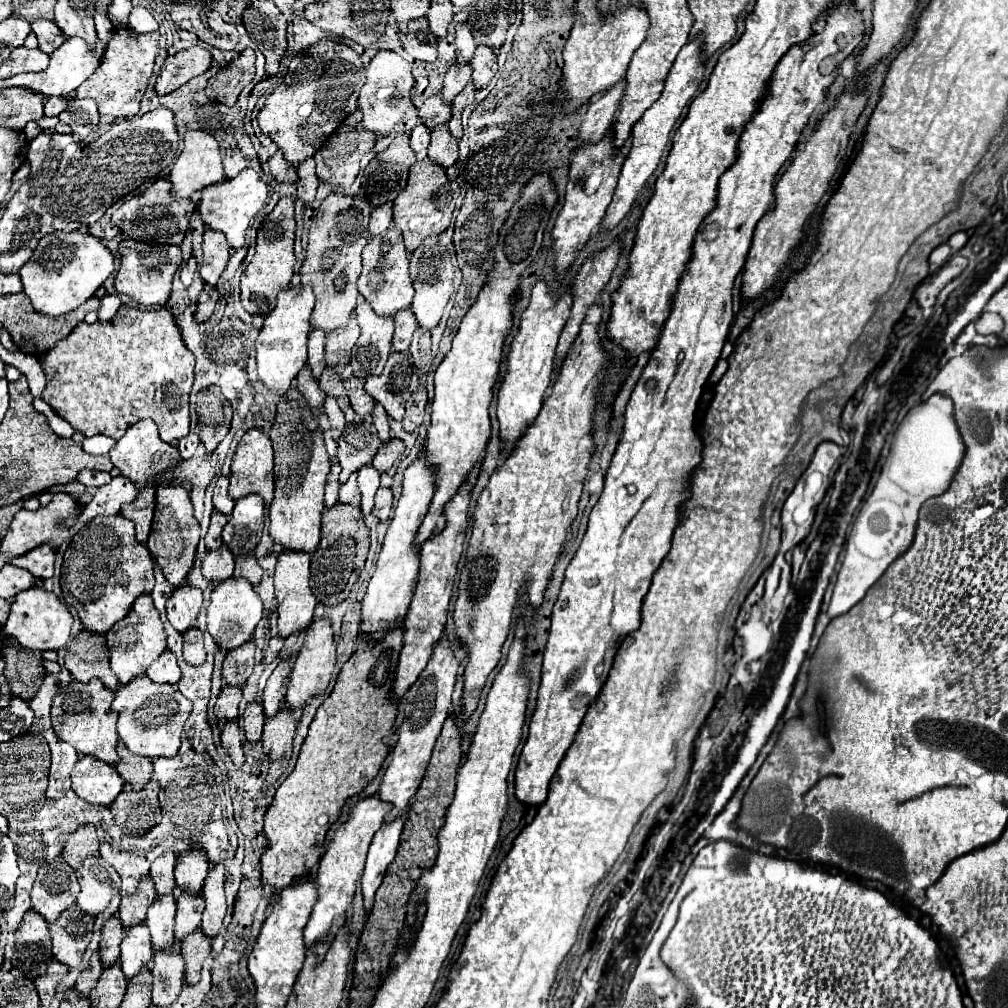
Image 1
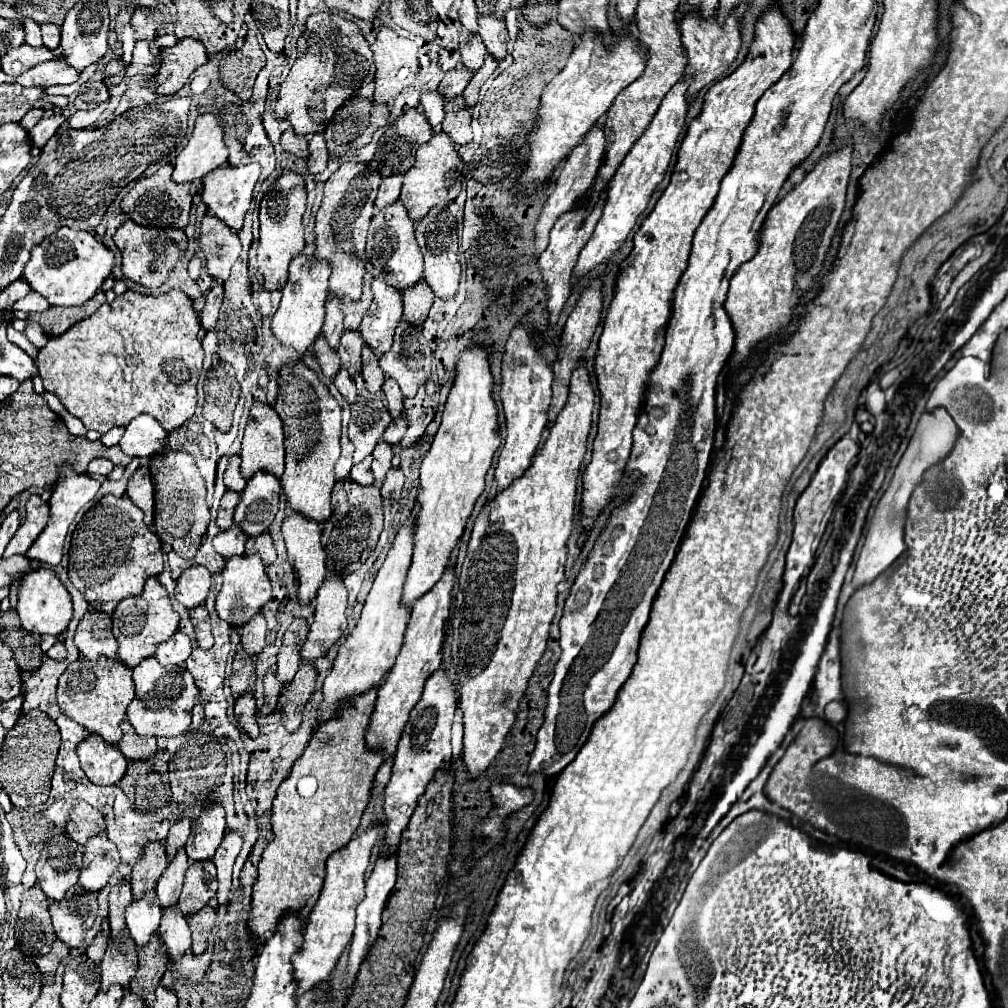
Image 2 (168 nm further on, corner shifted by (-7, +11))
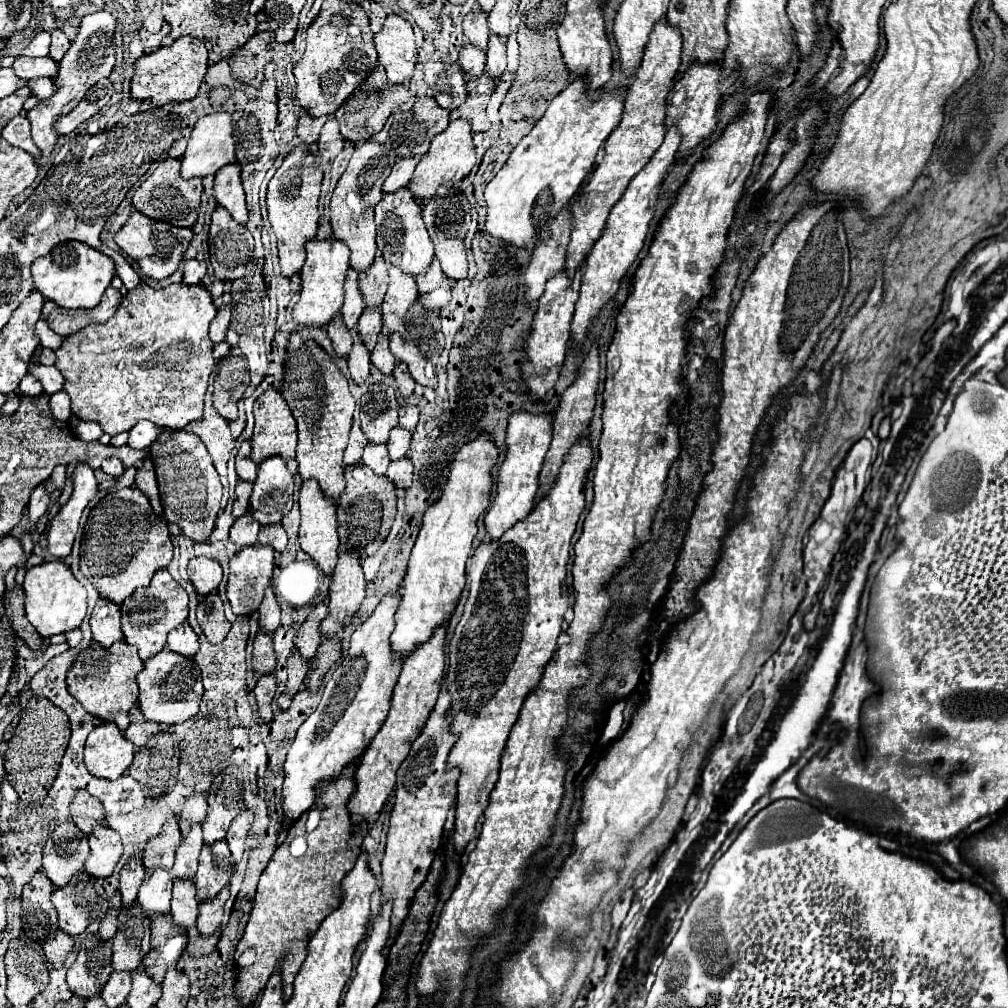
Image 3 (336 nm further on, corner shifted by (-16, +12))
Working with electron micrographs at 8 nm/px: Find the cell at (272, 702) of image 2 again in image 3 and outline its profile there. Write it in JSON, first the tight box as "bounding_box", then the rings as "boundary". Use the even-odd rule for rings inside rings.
{"bounding_box":[278,651,310,709],"boundary":[[[294,651],[288,657],[288,681],[286,681],[284,693],[278,697],[278,705],[282,709],[286,709],[292,701],[292,697],[298,693],[300,685],[304,683],[304,677],[306,677],[308,669],[310,669],[310,663],[306,659],[302,659],[302,655],[298,651]]]}

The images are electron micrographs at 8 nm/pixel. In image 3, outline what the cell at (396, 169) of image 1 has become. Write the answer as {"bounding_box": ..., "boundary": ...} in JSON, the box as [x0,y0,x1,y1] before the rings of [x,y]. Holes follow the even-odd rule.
{"bounding_box":[386,97,450,157],"boundary":[[[418,97],[410,111],[396,115],[386,143],[402,157],[422,157],[434,135],[448,127],[448,121],[450,111],[442,109],[434,97]]]}

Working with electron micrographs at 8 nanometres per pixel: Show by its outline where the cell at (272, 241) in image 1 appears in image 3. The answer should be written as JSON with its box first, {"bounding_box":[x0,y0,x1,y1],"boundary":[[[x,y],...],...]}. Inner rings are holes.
{"bounding_box":[266,145,324,277],"boundary":[[[298,145],[288,151],[284,163],[268,183],[268,197],[266,197],[268,217],[278,239],[280,267],[284,277],[292,277],[294,273],[300,271],[306,259],[304,245],[308,239],[316,235],[316,229],[318,229],[318,197],[320,197],[324,171],[314,161],[316,157],[308,151],[308,147]]]}

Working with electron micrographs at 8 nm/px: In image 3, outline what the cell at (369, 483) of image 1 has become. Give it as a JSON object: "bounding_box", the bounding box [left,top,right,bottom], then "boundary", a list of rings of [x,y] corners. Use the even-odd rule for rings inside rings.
{"bounding_box":[388,427,410,459],"boundary":[[[394,427],[390,431],[390,439],[388,439],[390,459],[402,459],[402,457],[406,457],[408,447],[410,447],[410,431],[406,431],[402,427]]]}

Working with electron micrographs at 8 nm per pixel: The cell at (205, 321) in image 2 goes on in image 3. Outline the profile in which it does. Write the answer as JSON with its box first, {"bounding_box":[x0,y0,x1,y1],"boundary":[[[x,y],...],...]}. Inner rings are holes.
{"bounding_box":[210,301,230,343],"boundary":[[[224,301],[222,307],[218,309],[218,315],[210,323],[210,339],[212,339],[212,343],[222,343],[226,339],[228,323],[230,323],[230,303]]]}

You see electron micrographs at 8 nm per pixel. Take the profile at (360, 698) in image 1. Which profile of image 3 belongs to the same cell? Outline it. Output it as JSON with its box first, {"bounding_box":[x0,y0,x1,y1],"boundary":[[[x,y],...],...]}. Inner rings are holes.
{"bounding_box":[234,767,368,1007],"boundary":[[[346,767],[340,779],[323,781],[316,787],[316,803],[308,810],[307,821],[304,813],[288,829],[288,837],[276,849],[260,877],[250,921],[234,953],[238,963],[234,995],[242,1007],[254,1005],[276,967],[280,967],[286,1001],[292,997],[292,983],[308,955],[306,947],[310,937],[342,901],[340,881],[352,871],[360,855],[362,839],[368,833],[368,825],[364,823],[358,833],[352,833],[352,819],[346,809],[346,803],[356,789],[354,771],[354,767]],[[246,951],[254,951],[254,961],[250,965],[240,963],[240,957]]]}

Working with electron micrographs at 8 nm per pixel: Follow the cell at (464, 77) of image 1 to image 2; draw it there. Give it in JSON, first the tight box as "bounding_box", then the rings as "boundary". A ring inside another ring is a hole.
{"bounding_box":[459,30,487,72],"boundary":[[[461,30],[459,50],[461,50],[461,60],[463,60],[465,68],[469,68],[471,72],[477,72],[483,66],[483,58],[485,58],[487,50],[483,48],[483,42],[479,40],[477,34]]]}

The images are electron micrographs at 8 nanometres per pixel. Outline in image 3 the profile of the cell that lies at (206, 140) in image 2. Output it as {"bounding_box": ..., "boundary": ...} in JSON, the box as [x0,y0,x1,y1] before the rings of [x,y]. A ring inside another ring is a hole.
{"bounding_box":[180,111,236,179],"boundary":[[[218,111],[206,117],[200,117],[194,125],[194,131],[188,139],[188,147],[186,153],[182,155],[182,169],[180,175],[184,179],[192,179],[192,177],[206,177],[206,175],[214,175],[220,167],[236,161],[234,157],[234,137],[232,137],[232,117],[230,113]]]}

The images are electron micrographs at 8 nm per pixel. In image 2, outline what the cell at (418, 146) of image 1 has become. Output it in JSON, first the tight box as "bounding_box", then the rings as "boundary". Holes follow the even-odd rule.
{"bounding_box":[421,92,445,132],"boundary":[[[425,92],[421,96],[421,108],[427,116],[427,122],[433,126],[435,132],[439,132],[437,126],[443,122],[443,116],[445,116],[443,104],[445,104],[445,100],[443,100],[443,96],[439,96],[439,92]]]}

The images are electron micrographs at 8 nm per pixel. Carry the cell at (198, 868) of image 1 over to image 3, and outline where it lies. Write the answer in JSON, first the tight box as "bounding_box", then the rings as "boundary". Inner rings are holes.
{"bounding_box":[202,765,244,843],"boundary":[[[228,765],[220,775],[214,777],[214,783],[208,791],[208,815],[202,823],[204,843],[216,843],[224,839],[232,819],[244,807],[244,785],[240,783],[238,765]]]}

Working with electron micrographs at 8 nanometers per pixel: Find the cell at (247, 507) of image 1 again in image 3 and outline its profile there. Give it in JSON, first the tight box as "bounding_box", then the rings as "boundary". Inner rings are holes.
{"bounding_box":[250,455,294,525],"boundary":[[[278,455],[264,459],[258,465],[258,477],[250,497],[250,513],[260,525],[280,523],[280,519],[292,509],[294,477],[286,467],[286,461]]]}

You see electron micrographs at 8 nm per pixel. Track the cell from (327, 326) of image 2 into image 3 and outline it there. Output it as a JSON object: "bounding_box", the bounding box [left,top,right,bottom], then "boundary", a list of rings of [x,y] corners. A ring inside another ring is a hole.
{"bounding_box":[342,269,364,329],"boundary":[[[354,269],[348,271],[344,289],[346,289],[346,301],[342,307],[342,317],[344,317],[346,327],[354,329],[358,325],[358,317],[362,315],[362,309],[364,309],[364,299],[358,289],[358,273]]]}

